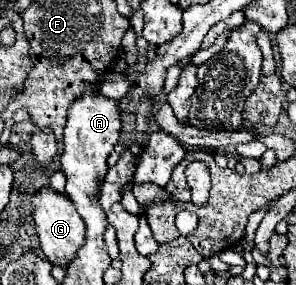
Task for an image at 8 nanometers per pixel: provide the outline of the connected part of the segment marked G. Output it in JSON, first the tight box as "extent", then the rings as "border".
{"extent":[32,189,84,267],"border":[[[44,189],[38,191],[32,197],[32,209],[34,209],[34,221],[36,221],[36,231],[38,231],[38,239],[40,239],[40,247],[46,255],[46,259],[52,265],[60,265],[66,267],[78,253],[78,249],[84,245],[84,221],[78,217],[72,201],[66,195],[60,195],[52,189]]]}

